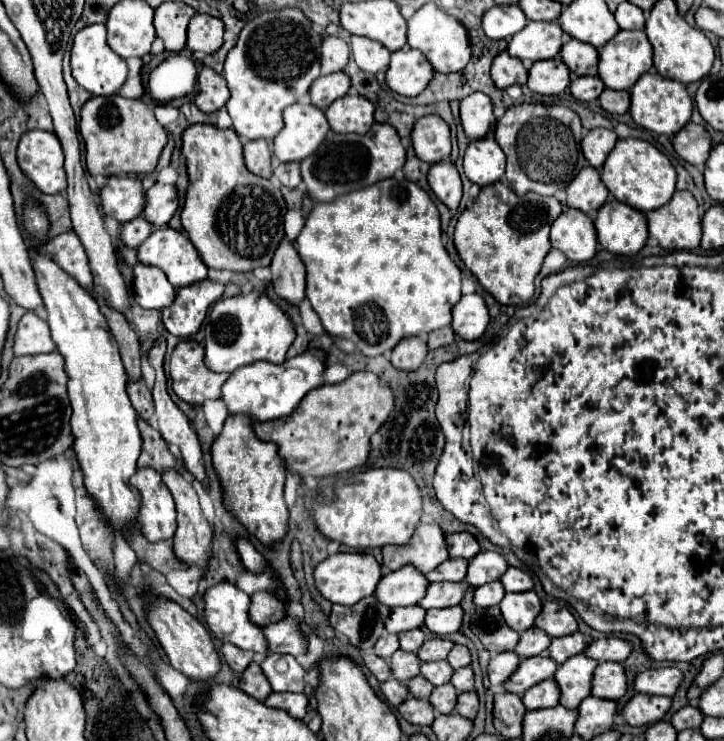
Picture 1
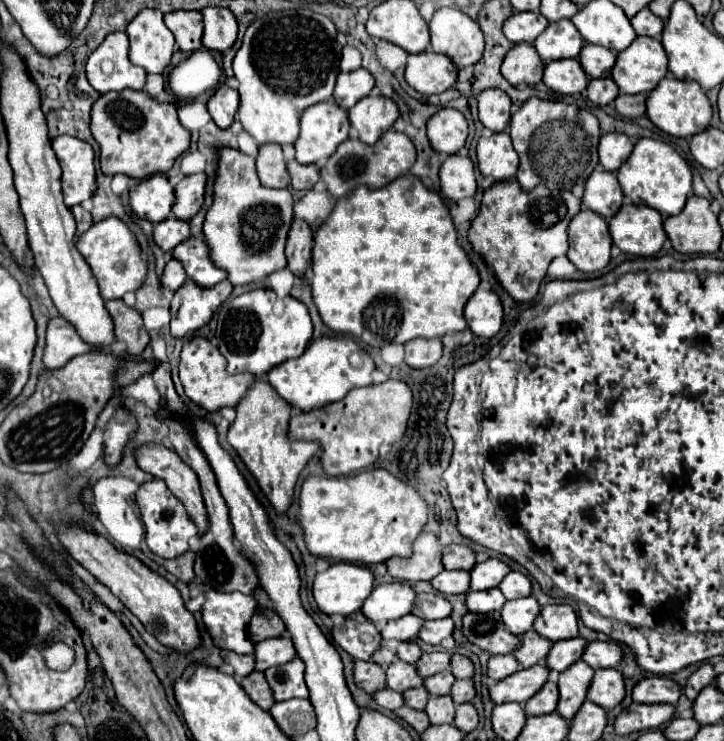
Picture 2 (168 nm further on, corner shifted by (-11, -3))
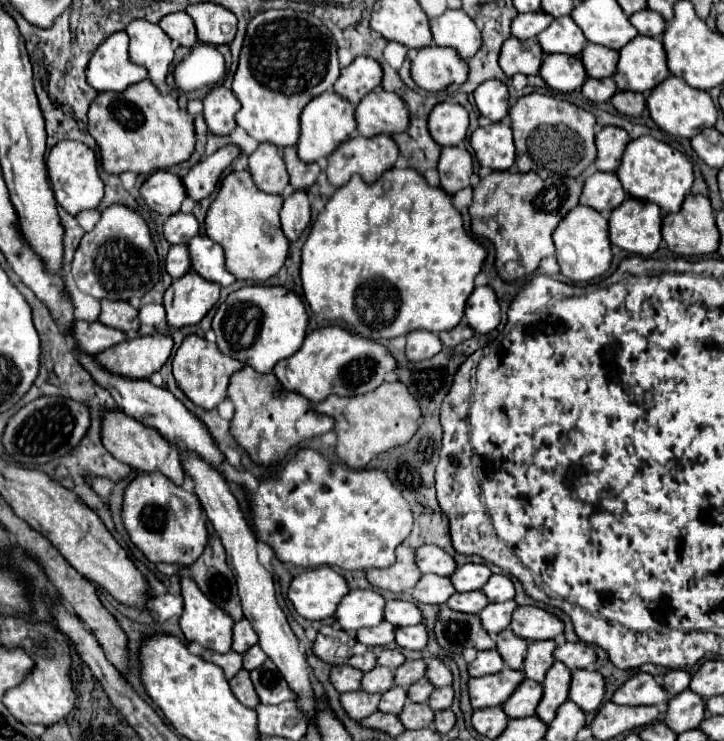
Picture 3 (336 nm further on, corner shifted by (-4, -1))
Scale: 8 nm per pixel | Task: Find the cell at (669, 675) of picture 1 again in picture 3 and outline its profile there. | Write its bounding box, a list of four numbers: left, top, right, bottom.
[611,674,669,706]

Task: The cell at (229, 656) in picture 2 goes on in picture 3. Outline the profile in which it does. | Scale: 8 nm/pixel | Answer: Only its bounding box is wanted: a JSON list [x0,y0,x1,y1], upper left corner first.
[201,650,243,680]

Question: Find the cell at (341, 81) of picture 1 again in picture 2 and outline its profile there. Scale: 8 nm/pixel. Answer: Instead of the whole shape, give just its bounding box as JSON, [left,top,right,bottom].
[334,68,374,110]

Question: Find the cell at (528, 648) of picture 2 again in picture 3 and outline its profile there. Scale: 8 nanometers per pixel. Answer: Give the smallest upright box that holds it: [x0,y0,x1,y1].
[495,628,529,670]

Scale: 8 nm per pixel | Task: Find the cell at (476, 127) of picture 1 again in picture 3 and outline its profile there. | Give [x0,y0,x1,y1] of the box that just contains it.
[473,80,509,122]

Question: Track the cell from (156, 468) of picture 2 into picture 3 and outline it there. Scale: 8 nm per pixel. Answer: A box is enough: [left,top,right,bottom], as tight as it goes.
[101,408,185,486]

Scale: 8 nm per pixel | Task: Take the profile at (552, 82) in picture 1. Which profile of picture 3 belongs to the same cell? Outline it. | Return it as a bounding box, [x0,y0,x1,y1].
[539,54,585,92]

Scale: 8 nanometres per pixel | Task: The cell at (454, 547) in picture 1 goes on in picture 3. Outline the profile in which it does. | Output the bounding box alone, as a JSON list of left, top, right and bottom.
[415,546,455,576]

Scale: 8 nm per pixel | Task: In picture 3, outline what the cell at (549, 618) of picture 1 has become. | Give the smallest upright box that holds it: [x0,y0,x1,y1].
[509,606,563,642]

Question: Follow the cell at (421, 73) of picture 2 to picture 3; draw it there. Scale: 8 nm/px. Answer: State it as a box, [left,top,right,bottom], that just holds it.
[411,46,467,92]

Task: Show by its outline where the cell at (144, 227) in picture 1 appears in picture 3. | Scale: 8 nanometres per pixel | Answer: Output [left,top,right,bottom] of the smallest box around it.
[163,212,199,244]

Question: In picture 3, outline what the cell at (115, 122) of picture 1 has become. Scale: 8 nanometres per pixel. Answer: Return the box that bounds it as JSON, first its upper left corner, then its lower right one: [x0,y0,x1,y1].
[89,80,195,174]

